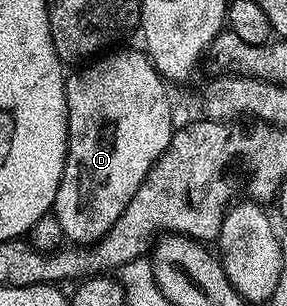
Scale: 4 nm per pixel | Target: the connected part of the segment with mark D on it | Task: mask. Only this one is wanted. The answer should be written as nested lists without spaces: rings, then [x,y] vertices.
[[[114,49],[112,52],[109,52],[109,53],[114,52],[114,54],[106,53],[104,56],[101,56],[101,57],[106,56],[106,58],[98,57],[96,60],[93,60],[93,61],[98,60],[98,62],[90,61],[88,64],[85,64],[85,65],[90,64],[90,66],[82,65],[80,68],[77,68],[77,69],[82,68],[82,70],[77,70],[74,72],[74,74],[70,73],[68,77],[66,77],[65,79],[65,95],[67,96],[67,116],[69,117],[69,147],[67,148],[67,156],[65,157],[65,167],[63,168],[63,176],[59,180],[59,188],[55,192],[55,200],[53,201],[53,208],[51,212],[59,220],[59,228],[63,228],[63,232],[65,233],[66,239],[68,239],[70,243],[76,244],[78,246],[84,246],[86,248],[92,246],[93,243],[99,241],[99,239],[103,237],[103,235],[107,233],[108,230],[111,228],[111,224],[115,224],[115,220],[119,220],[119,216],[123,212],[123,208],[127,208],[127,204],[131,204],[131,196],[135,196],[135,192],[139,192],[139,188],[143,184],[143,180],[146,178],[147,175],[149,175],[149,173],[151,172],[151,168],[159,160],[159,156],[163,156],[163,152],[167,148],[167,144],[169,144],[173,139],[173,132],[175,129],[175,123],[173,123],[173,106],[171,103],[169,103],[168,92],[165,91],[165,89],[167,89],[166,83],[163,81],[161,77],[161,73],[158,70],[156,70],[155,67],[153,66],[153,61],[150,60],[149,55],[142,52],[140,49],[137,49],[138,51],[137,50],[116,51],[116,50],[117,49]]]

